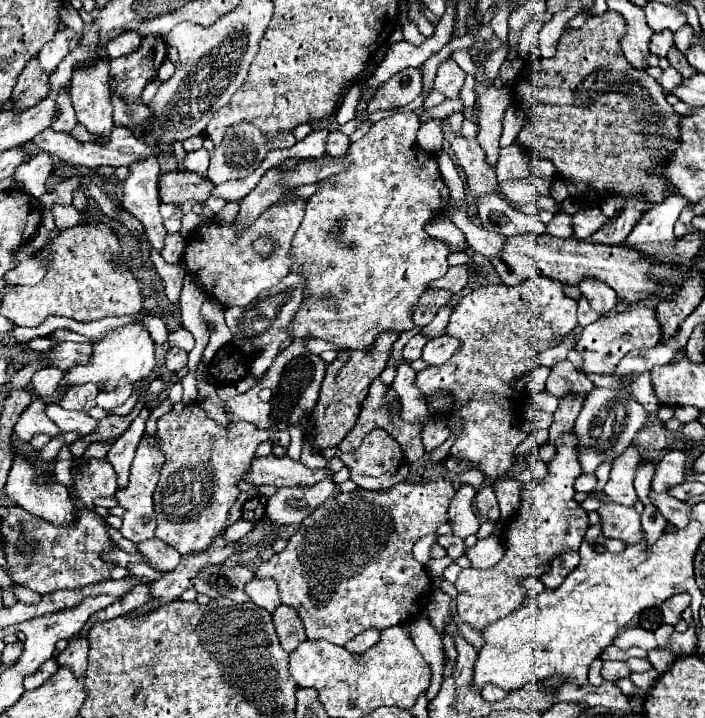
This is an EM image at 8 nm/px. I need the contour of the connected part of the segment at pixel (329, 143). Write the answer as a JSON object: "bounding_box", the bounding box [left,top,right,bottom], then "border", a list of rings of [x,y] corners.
{"bounding_box":[326,131,350,157],"border":[[[332,131],[330,137],[326,139],[326,153],[332,157],[344,157],[348,153],[350,139],[342,131]]]}

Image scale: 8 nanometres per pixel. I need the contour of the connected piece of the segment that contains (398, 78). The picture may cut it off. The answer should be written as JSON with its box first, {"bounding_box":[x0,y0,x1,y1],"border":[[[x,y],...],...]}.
{"bounding_box":[368,67,422,113],"border":[[[408,67],[378,87],[376,97],[368,105],[368,113],[384,109],[400,109],[410,101],[414,101],[420,93],[422,93],[422,71]]]}

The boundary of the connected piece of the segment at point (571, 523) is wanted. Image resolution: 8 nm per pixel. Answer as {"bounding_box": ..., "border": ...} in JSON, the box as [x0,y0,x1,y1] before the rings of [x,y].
{"bounding_box":[454,431,588,631],"border":[[[570,431],[556,441],[556,455],[548,461],[548,475],[544,479],[524,483],[520,509],[508,519],[500,535],[506,549],[502,561],[486,571],[462,569],[458,581],[454,583],[458,589],[458,615],[474,629],[482,631],[486,625],[522,607],[526,597],[526,589],[518,585],[522,577],[546,573],[550,559],[562,551],[578,551],[588,529],[588,513],[574,501],[574,481],[580,475],[582,467],[578,461],[578,439],[574,437],[574,431]]]}

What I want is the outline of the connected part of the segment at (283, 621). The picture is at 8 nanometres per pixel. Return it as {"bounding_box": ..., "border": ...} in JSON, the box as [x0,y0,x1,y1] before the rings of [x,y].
{"bounding_box":[272,605,306,653],"border":[[[280,605],[272,613],[272,621],[274,621],[274,627],[276,627],[276,635],[280,639],[280,645],[288,653],[292,653],[302,641],[306,641],[306,633],[302,629],[302,621],[300,621],[296,609]]]}

